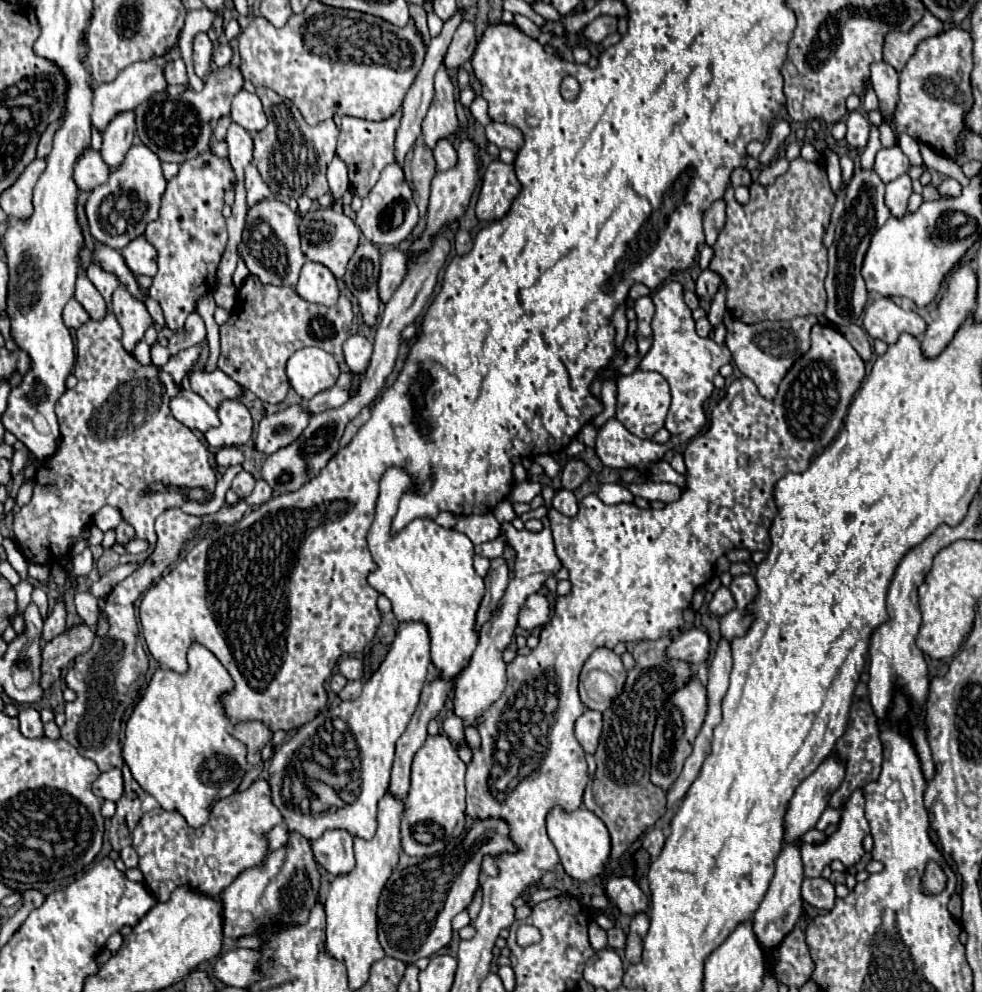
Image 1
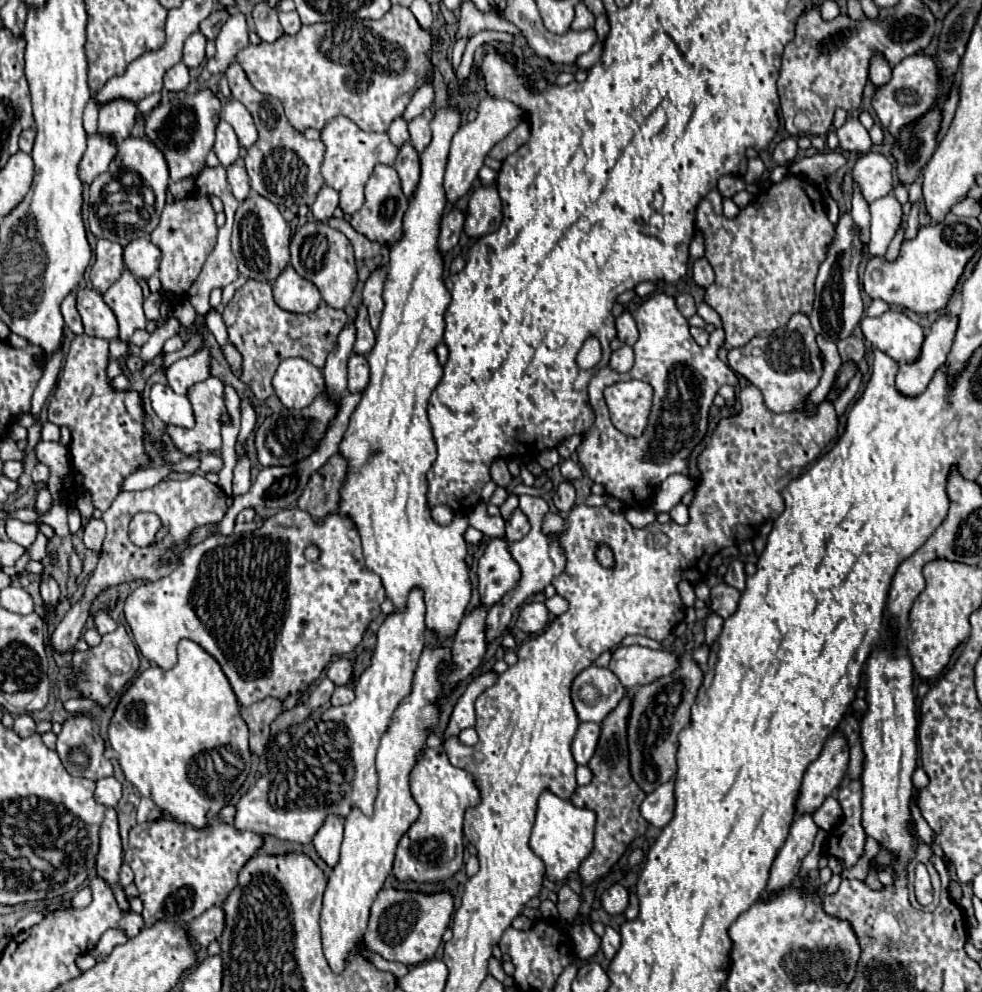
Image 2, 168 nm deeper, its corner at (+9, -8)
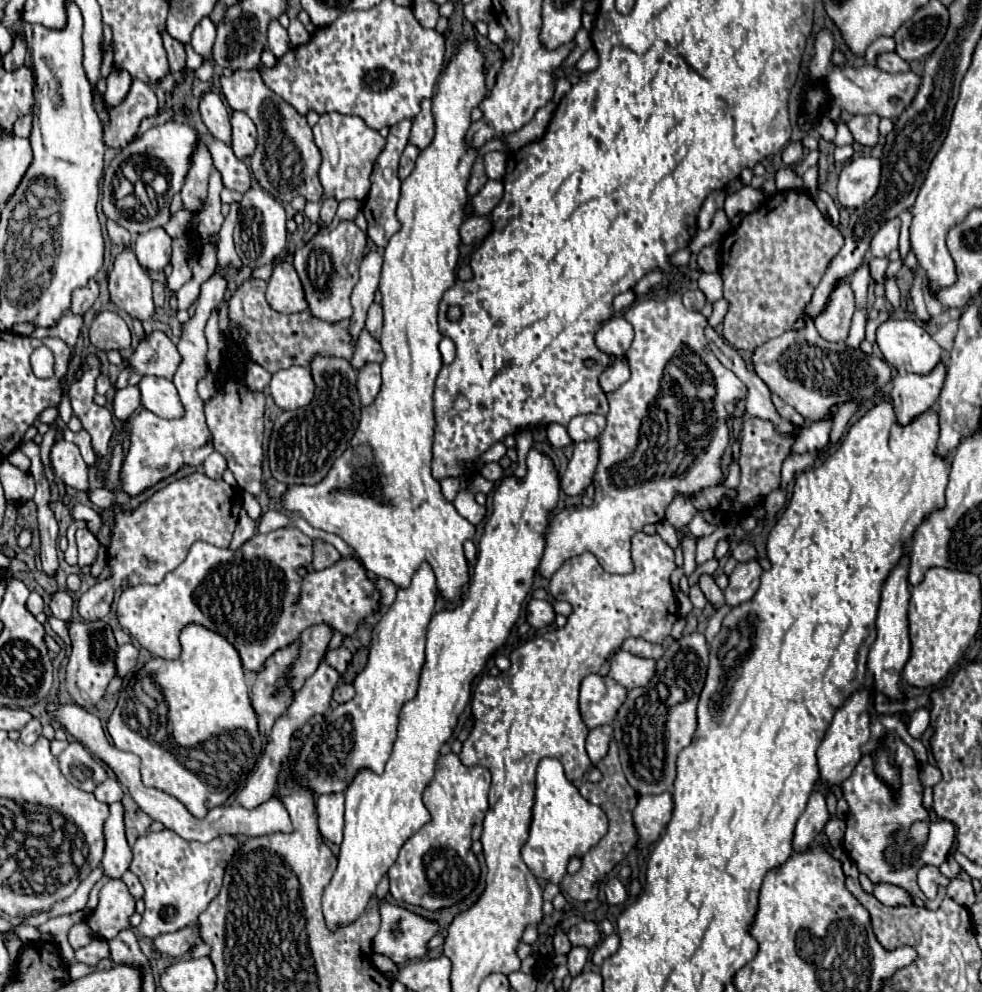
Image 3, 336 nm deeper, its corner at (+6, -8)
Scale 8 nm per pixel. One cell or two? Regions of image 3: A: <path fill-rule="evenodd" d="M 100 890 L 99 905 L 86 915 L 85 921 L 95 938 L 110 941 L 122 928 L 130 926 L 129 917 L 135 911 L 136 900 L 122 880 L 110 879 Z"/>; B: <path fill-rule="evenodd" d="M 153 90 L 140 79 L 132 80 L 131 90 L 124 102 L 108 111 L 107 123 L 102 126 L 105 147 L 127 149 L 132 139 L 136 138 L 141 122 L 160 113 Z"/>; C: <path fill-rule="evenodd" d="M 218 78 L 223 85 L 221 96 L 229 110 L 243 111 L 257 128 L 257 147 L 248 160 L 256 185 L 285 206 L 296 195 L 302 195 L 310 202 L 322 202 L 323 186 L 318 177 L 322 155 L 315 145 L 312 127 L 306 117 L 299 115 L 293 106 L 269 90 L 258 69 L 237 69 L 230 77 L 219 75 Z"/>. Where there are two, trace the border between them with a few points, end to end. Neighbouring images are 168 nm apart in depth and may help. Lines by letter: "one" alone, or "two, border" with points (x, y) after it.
A: one
B: one
C: one

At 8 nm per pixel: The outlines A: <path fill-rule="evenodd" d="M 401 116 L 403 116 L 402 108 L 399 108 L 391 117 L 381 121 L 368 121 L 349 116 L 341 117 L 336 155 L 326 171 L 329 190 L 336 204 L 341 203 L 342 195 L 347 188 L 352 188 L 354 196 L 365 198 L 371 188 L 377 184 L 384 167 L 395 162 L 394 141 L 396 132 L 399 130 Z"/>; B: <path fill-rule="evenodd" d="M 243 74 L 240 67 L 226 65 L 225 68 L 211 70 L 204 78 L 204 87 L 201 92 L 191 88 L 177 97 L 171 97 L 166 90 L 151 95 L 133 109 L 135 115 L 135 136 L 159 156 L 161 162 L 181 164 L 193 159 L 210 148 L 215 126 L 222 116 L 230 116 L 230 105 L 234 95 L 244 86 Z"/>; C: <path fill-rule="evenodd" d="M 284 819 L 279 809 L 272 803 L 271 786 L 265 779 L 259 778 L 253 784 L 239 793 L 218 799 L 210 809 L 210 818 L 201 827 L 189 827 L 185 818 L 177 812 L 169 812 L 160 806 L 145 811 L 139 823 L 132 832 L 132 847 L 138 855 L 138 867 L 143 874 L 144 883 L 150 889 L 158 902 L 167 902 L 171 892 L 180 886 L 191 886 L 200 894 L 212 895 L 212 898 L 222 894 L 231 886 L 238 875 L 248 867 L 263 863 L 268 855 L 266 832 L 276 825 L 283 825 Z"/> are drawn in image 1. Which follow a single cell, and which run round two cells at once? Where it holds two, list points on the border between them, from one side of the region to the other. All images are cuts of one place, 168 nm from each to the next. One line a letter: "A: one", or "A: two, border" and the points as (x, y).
A: two, border (336, 154), (346, 164), (350, 187)
B: one
C: one

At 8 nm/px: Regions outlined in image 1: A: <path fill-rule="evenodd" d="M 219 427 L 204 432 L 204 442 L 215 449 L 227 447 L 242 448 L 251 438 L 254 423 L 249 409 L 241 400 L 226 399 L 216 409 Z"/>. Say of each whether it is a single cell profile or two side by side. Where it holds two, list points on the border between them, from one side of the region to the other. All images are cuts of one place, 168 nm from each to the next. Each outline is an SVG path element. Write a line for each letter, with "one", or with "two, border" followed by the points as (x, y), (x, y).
A: one

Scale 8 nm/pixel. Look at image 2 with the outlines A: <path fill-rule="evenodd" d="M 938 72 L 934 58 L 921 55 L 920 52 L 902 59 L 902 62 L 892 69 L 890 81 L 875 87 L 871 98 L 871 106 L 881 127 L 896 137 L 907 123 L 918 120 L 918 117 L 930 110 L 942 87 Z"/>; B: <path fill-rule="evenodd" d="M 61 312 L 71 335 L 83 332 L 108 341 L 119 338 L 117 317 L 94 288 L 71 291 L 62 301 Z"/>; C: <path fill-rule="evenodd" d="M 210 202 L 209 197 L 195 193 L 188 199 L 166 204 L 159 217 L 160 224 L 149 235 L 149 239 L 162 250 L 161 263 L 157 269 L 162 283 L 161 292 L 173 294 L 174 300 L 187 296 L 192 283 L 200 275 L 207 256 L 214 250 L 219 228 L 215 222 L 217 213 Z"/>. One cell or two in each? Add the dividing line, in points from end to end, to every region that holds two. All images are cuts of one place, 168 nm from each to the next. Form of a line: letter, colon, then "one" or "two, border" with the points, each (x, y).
A: one
B: two, border (77, 290), (76, 308), (83, 331)
C: one

